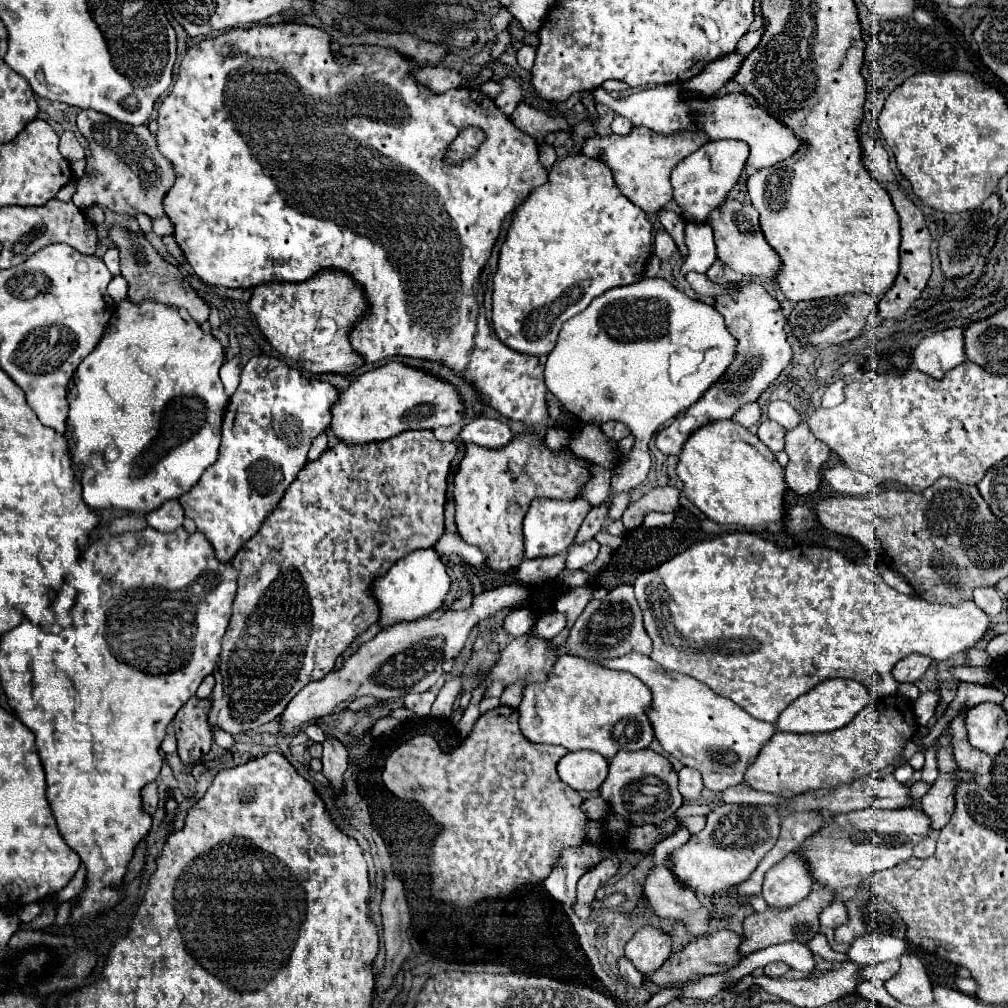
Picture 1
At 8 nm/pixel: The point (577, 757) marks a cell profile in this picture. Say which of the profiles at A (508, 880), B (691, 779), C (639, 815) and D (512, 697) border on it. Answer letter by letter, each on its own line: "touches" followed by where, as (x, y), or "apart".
A: touches (560, 776)
B: apart
C: touches (606, 776)
D: apart

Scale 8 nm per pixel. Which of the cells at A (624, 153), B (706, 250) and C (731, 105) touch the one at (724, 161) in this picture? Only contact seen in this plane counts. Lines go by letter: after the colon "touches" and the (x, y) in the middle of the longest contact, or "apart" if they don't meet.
A: touches (679, 163)
B: touches (696, 221)
C: touches (732, 138)

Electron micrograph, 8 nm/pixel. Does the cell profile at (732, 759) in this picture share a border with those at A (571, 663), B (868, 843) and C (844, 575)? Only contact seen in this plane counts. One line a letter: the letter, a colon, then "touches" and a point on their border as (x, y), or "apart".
A: touches (644, 685)
B: apart
C: touches (711, 689)

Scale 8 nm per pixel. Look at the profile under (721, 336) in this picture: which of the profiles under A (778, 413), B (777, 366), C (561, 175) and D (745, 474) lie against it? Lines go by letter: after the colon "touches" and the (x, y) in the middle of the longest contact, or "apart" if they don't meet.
A: apart
B: touches (720, 376)
C: touches (588, 306)
D: apart

